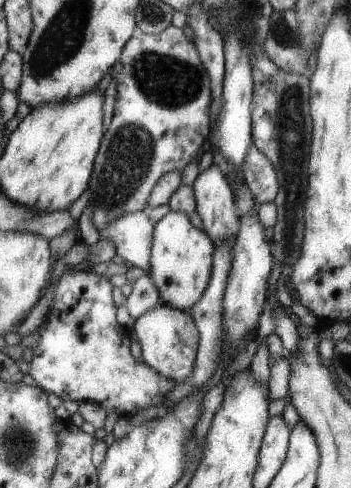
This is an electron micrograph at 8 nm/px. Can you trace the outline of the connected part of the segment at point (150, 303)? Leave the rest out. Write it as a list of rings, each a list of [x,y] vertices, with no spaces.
[[[149,275],[142,276],[134,283],[132,293],[125,300],[128,313],[135,320],[148,310],[156,309],[161,305],[165,305],[165,301],[160,297],[157,285],[150,279]]]

